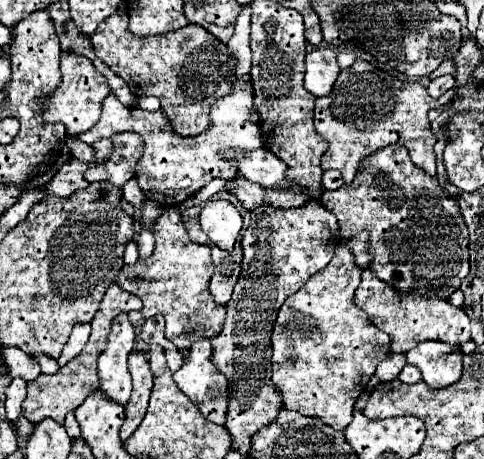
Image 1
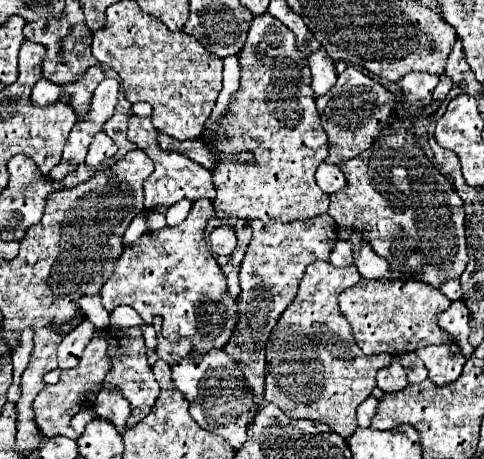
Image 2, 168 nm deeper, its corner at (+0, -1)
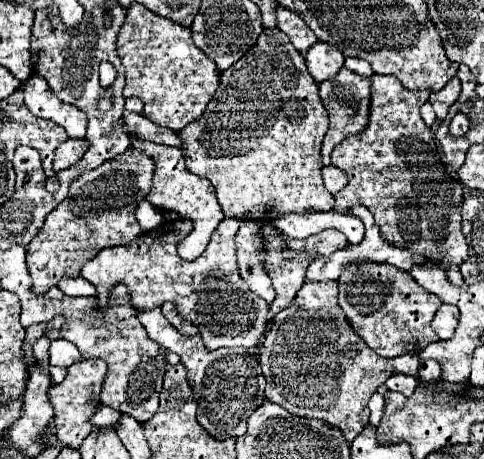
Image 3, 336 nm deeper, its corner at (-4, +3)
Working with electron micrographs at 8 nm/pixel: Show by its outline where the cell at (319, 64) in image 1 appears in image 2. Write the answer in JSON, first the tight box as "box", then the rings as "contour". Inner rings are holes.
{"box":[308,48,336,94],"contour":[[[320,48],[308,56],[308,66],[312,70],[312,88],[314,92],[326,94],[336,84],[336,68],[334,60]]]}

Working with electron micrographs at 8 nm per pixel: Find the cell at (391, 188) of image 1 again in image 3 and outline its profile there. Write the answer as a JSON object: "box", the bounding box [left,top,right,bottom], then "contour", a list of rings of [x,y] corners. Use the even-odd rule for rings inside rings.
{"box":[332,76,468,270],"contour":[[[372,76],[372,112],[366,130],[360,136],[348,136],[344,144],[338,144],[338,148],[332,152],[332,164],[342,168],[348,176],[348,184],[334,194],[334,212],[344,214],[348,208],[352,208],[352,204],[366,206],[372,212],[380,234],[384,234],[384,240],[396,244],[398,248],[408,248],[410,252],[416,252],[424,256],[424,260],[432,260],[432,264],[446,270],[468,260],[468,244],[462,234],[460,216],[462,184],[456,180],[456,176],[446,172],[432,132],[420,118],[420,106],[430,94],[432,92],[410,92],[410,88],[404,88],[396,76]]]}

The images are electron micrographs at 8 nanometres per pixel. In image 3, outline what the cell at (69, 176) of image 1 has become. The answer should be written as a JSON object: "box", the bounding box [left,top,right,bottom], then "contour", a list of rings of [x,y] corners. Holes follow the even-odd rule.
{"box":[54,138,88,170],"contour":[[[84,138],[80,140],[66,140],[64,144],[60,144],[54,152],[54,170],[66,170],[70,168],[74,162],[80,160],[80,156],[84,156],[84,152],[88,150],[88,142]]]}

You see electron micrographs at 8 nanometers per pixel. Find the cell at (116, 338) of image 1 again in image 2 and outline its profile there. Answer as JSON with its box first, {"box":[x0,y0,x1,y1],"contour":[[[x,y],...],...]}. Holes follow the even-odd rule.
{"box":[96,388,130,434],"contour":[[[102,388],[98,398],[96,398],[96,412],[98,416],[104,416],[104,420],[108,420],[110,424],[116,426],[116,430],[120,434],[124,434],[126,430],[126,420],[130,418],[130,404],[124,400],[124,396],[120,396],[116,392],[116,388]]]}

